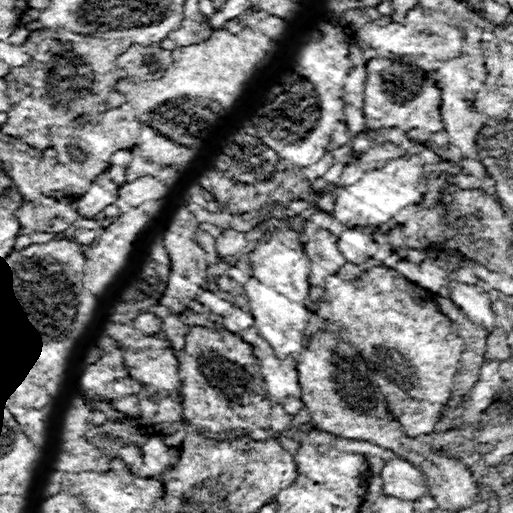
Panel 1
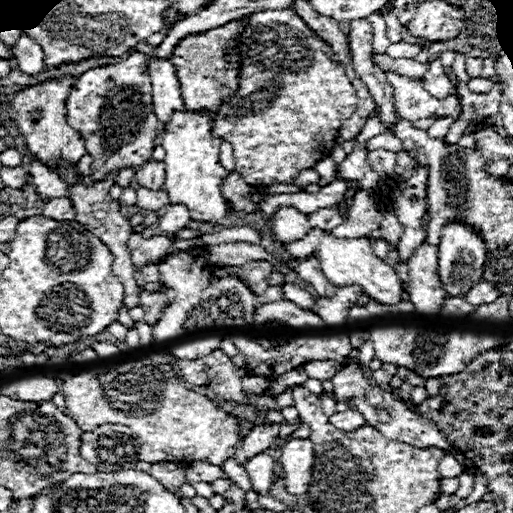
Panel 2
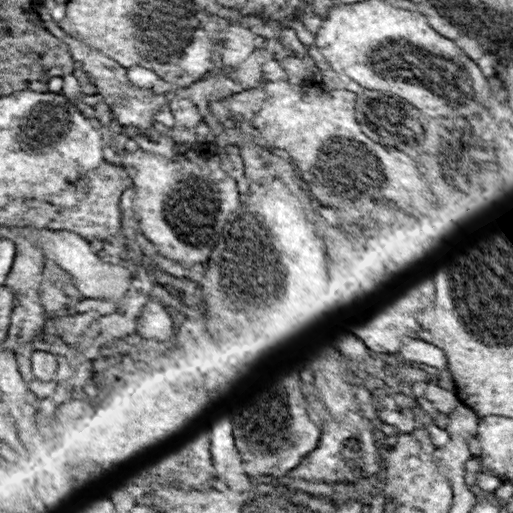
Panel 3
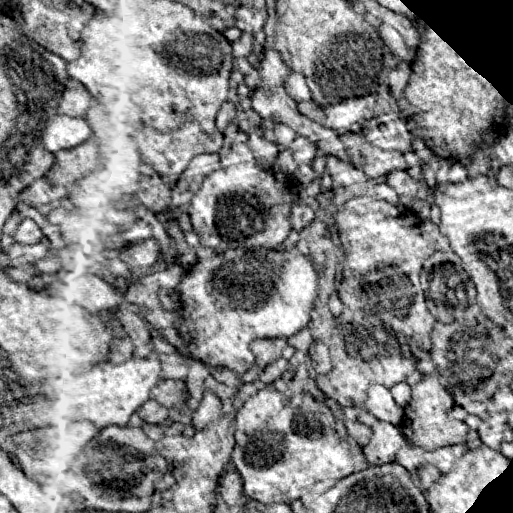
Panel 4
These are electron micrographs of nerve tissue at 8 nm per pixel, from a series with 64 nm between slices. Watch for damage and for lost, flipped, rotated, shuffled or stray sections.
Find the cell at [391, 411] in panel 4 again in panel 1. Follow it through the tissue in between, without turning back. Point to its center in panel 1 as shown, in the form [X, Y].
[146, 188]

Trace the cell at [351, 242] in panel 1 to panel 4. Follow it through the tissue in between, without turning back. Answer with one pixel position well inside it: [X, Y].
[143, 254]

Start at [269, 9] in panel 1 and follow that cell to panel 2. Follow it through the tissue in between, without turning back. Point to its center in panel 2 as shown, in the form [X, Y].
[259, 468]

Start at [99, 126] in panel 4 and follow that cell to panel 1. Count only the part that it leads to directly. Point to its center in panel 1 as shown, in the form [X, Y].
[382, 193]

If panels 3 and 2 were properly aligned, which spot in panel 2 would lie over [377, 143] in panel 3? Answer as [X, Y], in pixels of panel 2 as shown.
[114, 422]

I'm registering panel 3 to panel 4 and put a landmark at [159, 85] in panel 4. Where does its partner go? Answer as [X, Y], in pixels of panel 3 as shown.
[43, 175]

